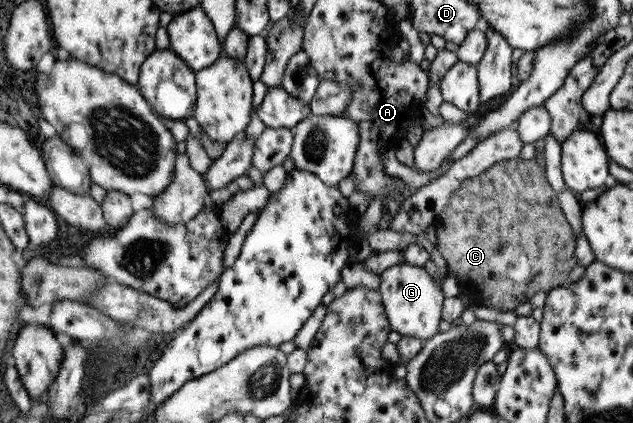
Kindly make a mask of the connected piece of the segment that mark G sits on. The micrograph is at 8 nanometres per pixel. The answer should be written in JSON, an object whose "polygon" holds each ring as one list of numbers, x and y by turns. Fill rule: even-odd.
{"polygon":[[406,263,388,266,380,275,380,285,377,291,380,294,383,309,391,330,401,336,419,338,426,342,438,331,438,322,441,318,441,304,443,294,434,284,434,280,426,274,426,270]]}

